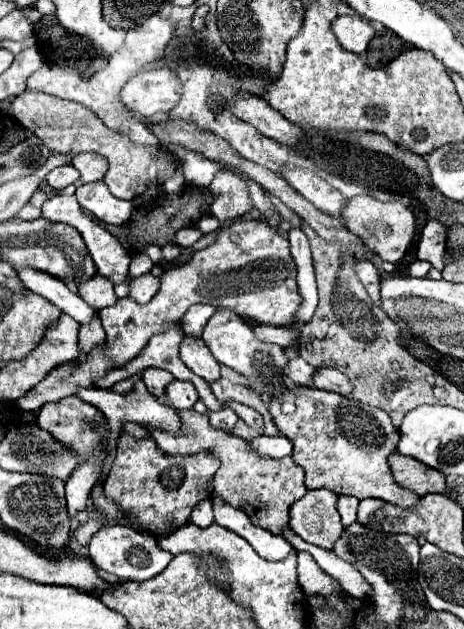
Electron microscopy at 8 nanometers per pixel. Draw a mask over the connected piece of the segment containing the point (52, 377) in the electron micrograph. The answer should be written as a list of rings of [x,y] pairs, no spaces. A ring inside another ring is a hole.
[[[238,220],[228,228],[222,228],[216,234],[214,244],[196,252],[190,262],[162,274],[162,286],[148,304],[120,298],[114,306],[100,310],[98,314],[106,330],[104,348],[94,348],[84,362],[76,360],[54,368],[38,386],[18,400],[18,406],[24,412],[36,412],[48,402],[76,394],[78,386],[92,386],[94,378],[100,378],[108,370],[124,366],[128,360],[136,358],[148,344],[150,336],[170,328],[170,324],[180,320],[192,304],[222,306],[264,326],[294,324],[302,296],[298,294],[296,264],[288,240],[272,232],[260,220]]]

